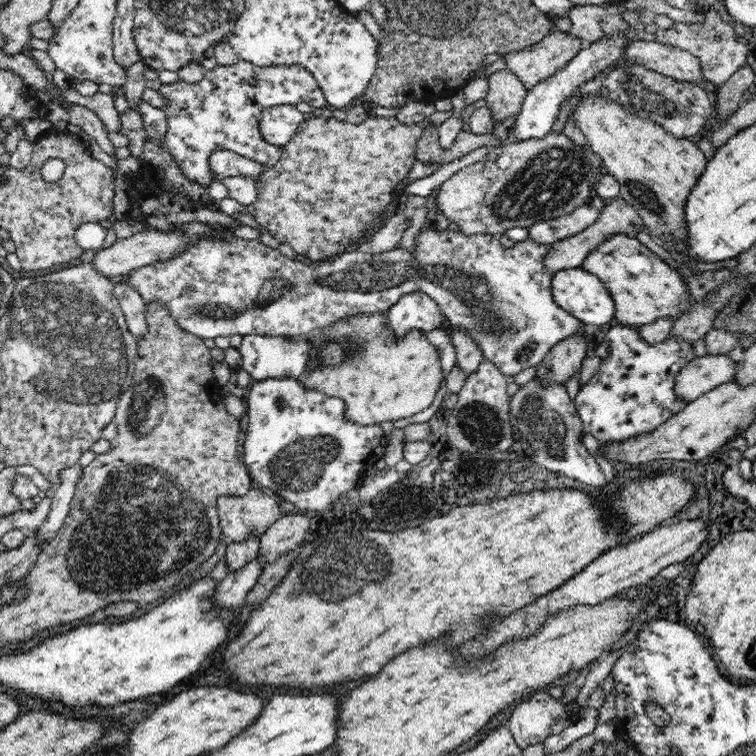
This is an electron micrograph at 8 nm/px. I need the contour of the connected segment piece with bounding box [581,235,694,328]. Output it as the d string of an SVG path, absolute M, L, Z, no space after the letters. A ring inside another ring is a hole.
M614 235L606 239L584 259L581 267L588 272L593 272L606 285L607 292L615 300L615 318L620 320L624 326L639 328L642 325L656 322L656 320L661 318L672 319L672 322L674 322L684 313L689 313L691 304L694 303L684 275L678 269L669 267L669 264L666 264L660 257L656 256L636 237Z

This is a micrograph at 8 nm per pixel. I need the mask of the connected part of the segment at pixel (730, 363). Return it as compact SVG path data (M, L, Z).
M726 355L694 357L674 376L675 398L688 404L719 385L731 382L737 364L736 359Z

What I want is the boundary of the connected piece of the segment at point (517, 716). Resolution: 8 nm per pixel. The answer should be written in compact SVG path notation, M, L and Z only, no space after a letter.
M547 689L535 691L530 698L522 700L518 704L510 716L508 722L508 728L516 741L516 744L521 749L534 746L534 744L542 743L548 736L552 734L558 734L575 720L572 719L570 713L566 711L566 705L570 702L564 702L561 698L555 698L552 696Z

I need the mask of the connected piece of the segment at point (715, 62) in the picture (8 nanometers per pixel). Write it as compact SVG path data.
M708 9L707 16L704 24L694 25L674 21L669 30L658 28L651 39L657 43L674 45L684 49L694 55L694 58L700 60L702 77L708 82L709 91L713 92L714 88L723 85L739 68L747 65L749 49L746 42L738 41L736 32L722 20L718 12Z

